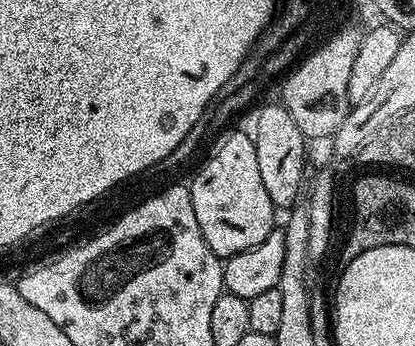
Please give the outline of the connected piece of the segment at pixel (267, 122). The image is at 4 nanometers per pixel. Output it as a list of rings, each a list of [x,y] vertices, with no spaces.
[[[274,104],[265,106],[257,114],[257,134],[253,138],[255,156],[259,160],[259,177],[263,180],[263,188],[267,188],[267,196],[271,196],[274,207],[292,207],[301,194],[301,181],[305,178],[305,145],[307,139],[299,132],[299,124],[291,120],[284,106]]]

